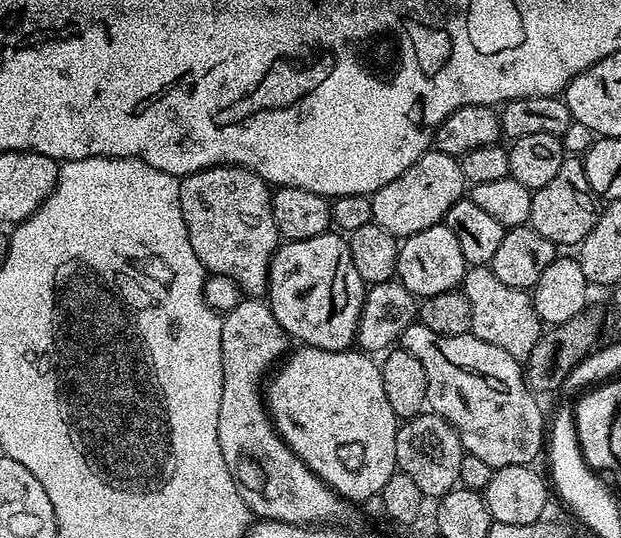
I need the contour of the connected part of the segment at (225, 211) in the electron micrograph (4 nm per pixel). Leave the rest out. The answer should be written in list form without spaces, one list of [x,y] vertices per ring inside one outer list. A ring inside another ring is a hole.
[[[212,166],[206,170],[200,170],[194,174],[186,174],[180,179],[179,204],[183,208],[183,218],[187,224],[187,232],[191,240],[191,248],[195,256],[205,265],[206,271],[210,275],[222,274],[225,278],[230,278],[245,296],[261,296],[269,289],[269,262],[273,259],[273,253],[277,251],[279,243],[282,241],[281,233],[277,231],[275,216],[273,215],[273,196],[270,183],[264,182],[253,170],[248,170],[245,166]]]

